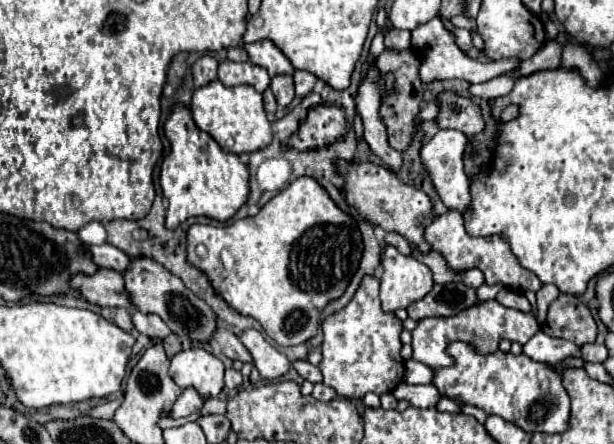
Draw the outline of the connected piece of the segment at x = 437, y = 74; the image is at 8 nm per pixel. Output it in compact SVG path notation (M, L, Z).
M441 18L429 20L425 26L419 26L417 30L411 32L411 48L419 54L421 58L421 82L433 82L433 80L447 80L447 78L461 78L471 84L475 82L487 82L499 74L505 74L513 70L519 60L497 60L497 62L487 62L481 64L473 58L469 58L455 42L455 34L441 22Z

